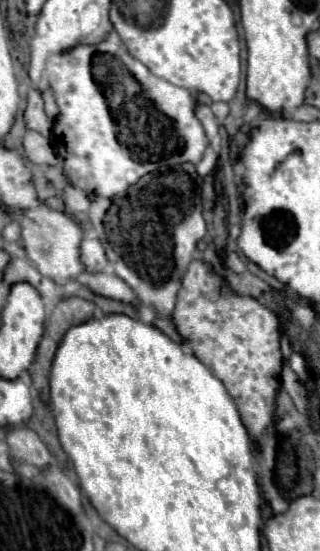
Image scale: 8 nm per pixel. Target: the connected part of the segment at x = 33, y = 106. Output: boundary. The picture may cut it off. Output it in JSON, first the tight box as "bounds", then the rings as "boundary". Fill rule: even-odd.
{"bounds":[23,89,51,137],"boundary":[[[31,89],[27,93],[27,107],[23,111],[23,119],[25,119],[27,129],[33,129],[33,131],[49,137],[49,133],[51,133],[51,121],[47,119],[47,115],[43,111],[41,93],[35,91],[35,89]]]}

